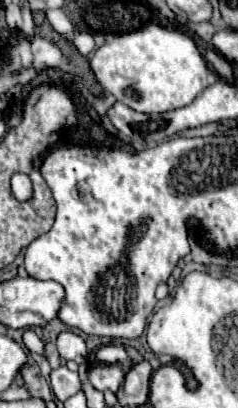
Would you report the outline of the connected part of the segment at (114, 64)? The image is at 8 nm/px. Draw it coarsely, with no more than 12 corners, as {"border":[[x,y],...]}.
{"border":[[185,33],[115,35],[91,69],[147,115],[185,107],[209,65]]}

